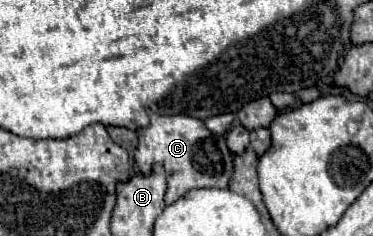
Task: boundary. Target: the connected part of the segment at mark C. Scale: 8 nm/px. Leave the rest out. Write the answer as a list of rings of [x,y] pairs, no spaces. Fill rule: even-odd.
[[[149,113],[149,117],[151,117],[149,127],[137,129],[139,147],[135,149],[135,163],[137,163],[137,167],[139,167],[139,171],[143,175],[151,175],[153,165],[161,165],[165,169],[167,183],[169,183],[167,193],[165,193],[165,203],[167,205],[175,203],[179,197],[183,197],[191,189],[225,189],[225,187],[229,187],[229,181],[231,181],[231,175],[233,175],[233,155],[231,155],[231,151],[225,145],[225,137],[213,135],[203,125],[203,121],[191,119],[187,115],[167,117],[167,115]]]

